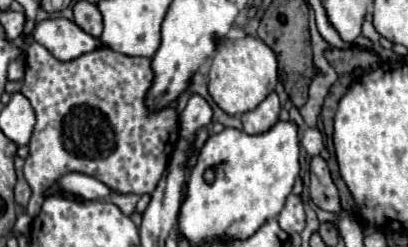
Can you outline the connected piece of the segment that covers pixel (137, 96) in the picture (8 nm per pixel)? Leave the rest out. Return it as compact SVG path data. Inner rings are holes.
M33 42L27 48L25 62L25 84L21 92L29 98L37 124L33 128L33 136L29 142L29 156L25 158L25 180L29 182L33 196L27 206L27 214L35 218L43 204L43 192L51 188L61 176L69 172L81 172L93 176L107 184L111 190L119 190L123 194L153 194L161 176L166 169L170 154L179 139L178 112L176 108L167 108L163 112L147 116L145 110L145 94L151 86L151 60L149 58L131 58L111 48L103 46L93 52L87 52L71 62L57 60L45 46Z

